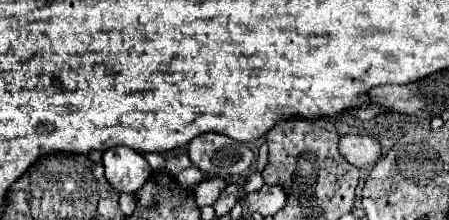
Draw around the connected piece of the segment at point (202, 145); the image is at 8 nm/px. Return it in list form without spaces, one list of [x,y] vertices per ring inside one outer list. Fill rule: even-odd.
[[[204,133],[192,139],[188,143],[188,157],[202,173],[212,177],[240,175],[256,159],[248,145],[220,133]]]

